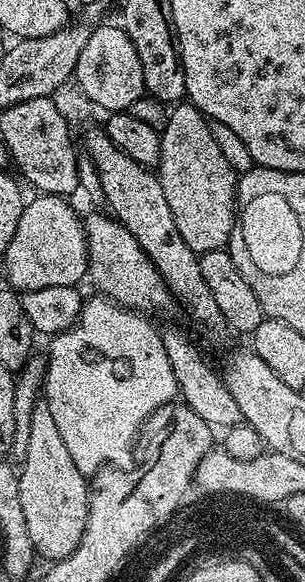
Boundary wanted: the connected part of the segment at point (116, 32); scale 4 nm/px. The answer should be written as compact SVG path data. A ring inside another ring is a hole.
M121 24L94 25L88 35L88 43L84 43L84 51L80 51L80 59L74 68L73 80L78 81L82 93L94 105L99 105L105 111L126 111L136 99L140 99L146 93L144 87L144 71L140 67L140 55L136 47L132 47L132 39L122 30Z

